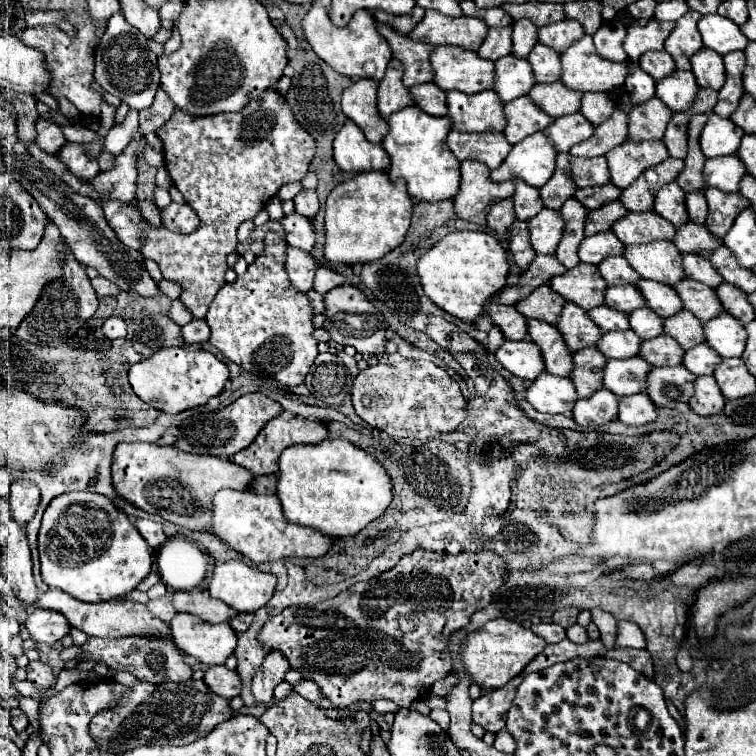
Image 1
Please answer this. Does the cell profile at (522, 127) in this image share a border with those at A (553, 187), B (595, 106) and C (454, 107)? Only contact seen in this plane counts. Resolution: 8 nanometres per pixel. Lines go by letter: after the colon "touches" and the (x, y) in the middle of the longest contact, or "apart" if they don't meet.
A: apart
B: apart
C: touches (504, 117)

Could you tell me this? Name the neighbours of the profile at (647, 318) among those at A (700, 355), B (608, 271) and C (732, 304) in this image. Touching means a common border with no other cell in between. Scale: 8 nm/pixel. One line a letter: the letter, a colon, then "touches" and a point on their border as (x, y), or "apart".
A: apart
B: apart
C: apart

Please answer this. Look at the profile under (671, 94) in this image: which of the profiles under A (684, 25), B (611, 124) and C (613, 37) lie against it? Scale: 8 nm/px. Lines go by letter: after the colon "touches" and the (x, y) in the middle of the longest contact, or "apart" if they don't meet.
A: touches (682, 69)
B: apart
C: apart

